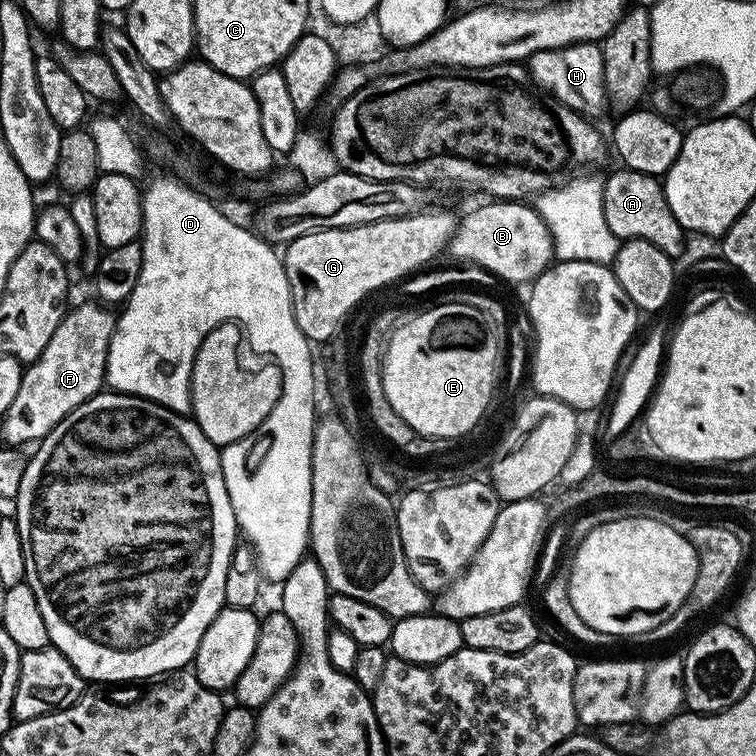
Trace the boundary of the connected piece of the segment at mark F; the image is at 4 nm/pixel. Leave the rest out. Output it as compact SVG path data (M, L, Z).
M91 303L69 307L60 317L58 330L54 330L50 342L46 342L46 350L23 369L18 394L14 394L14 402L2 413L5 445L35 445L48 436L66 414L105 387L106 354L116 329L116 316L111 307Z

